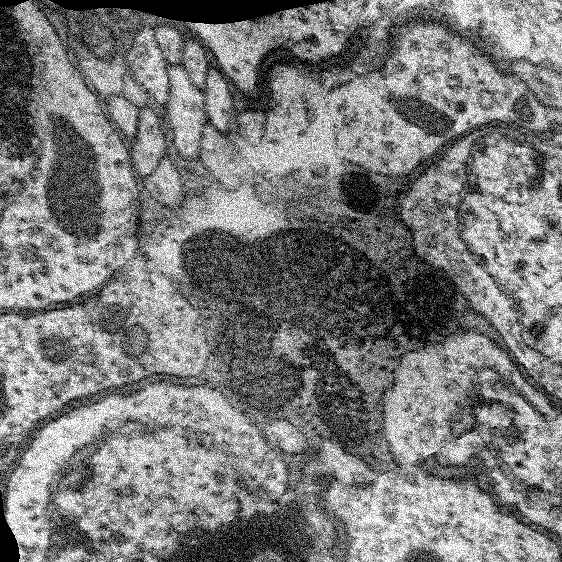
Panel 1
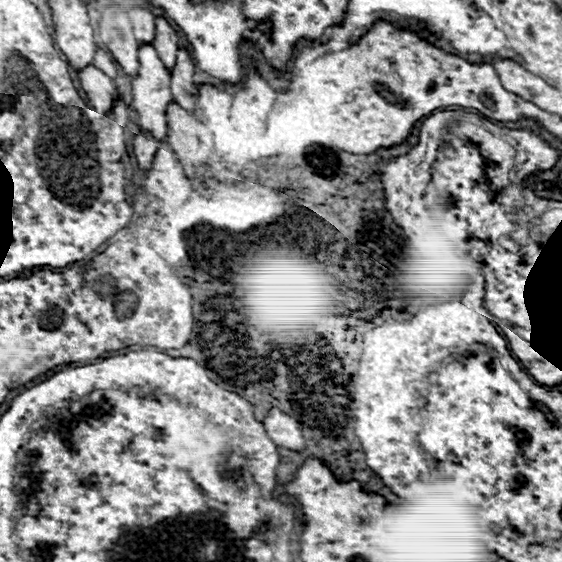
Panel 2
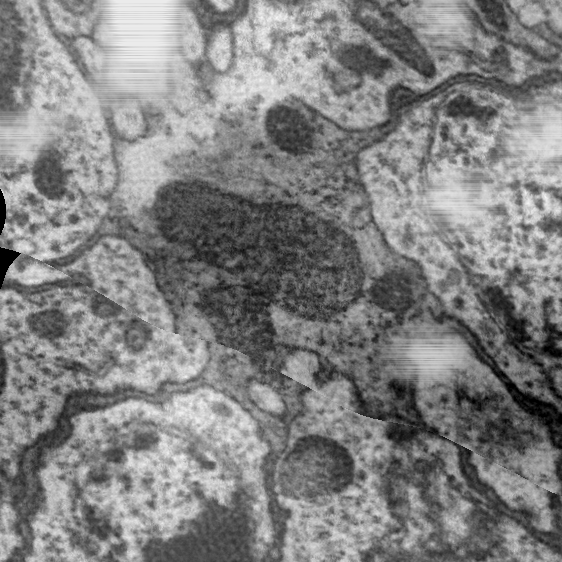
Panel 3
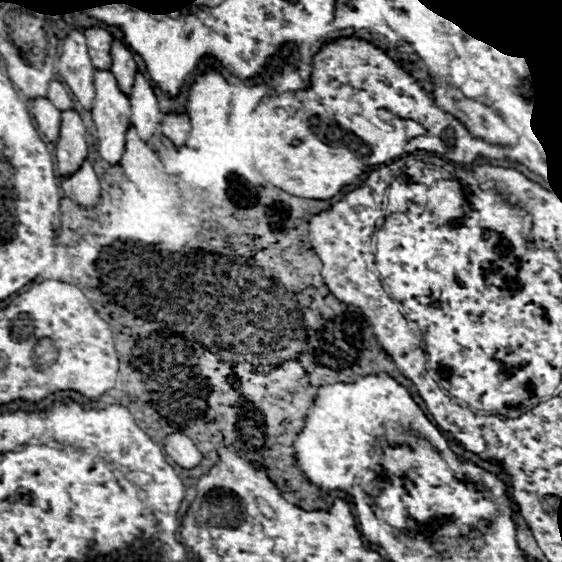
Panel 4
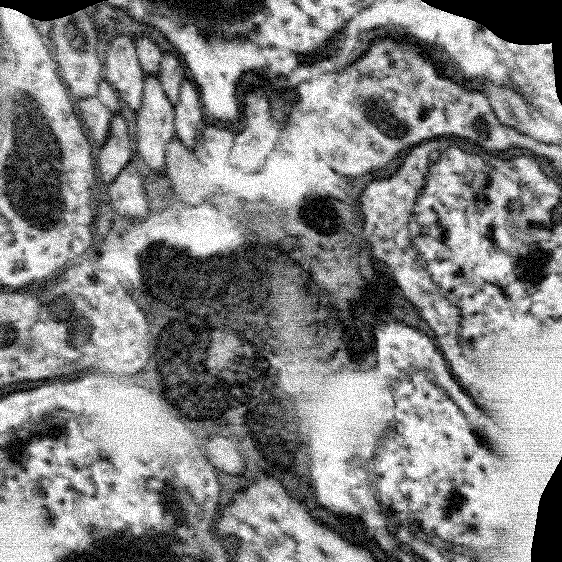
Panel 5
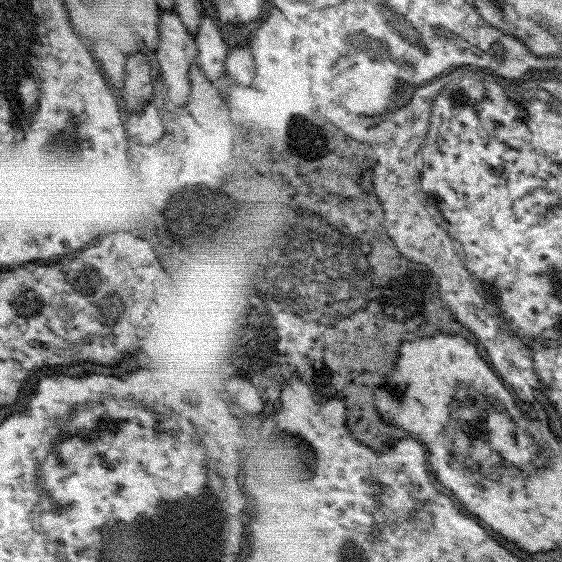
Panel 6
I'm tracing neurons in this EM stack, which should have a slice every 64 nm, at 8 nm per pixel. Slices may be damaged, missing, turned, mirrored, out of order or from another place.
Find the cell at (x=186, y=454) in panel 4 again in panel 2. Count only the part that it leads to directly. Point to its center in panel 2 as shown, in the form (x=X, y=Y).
(x=284, y=430)

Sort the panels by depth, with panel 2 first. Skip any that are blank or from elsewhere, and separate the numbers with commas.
2, 5, 1, 4, 6, 3

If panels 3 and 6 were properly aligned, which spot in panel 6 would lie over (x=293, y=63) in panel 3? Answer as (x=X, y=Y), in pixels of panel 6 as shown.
(x=309, y=68)

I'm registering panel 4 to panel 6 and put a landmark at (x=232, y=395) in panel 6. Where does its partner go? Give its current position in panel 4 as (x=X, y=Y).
(x=163, y=444)

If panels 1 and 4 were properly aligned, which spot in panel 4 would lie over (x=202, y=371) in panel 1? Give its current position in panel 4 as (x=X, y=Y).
(x=110, y=385)

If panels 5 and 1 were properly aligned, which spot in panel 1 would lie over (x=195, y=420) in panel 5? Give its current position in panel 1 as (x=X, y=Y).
(x=262, y=411)

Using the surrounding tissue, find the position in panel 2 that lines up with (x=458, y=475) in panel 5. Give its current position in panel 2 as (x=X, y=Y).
(x=520, y=456)

